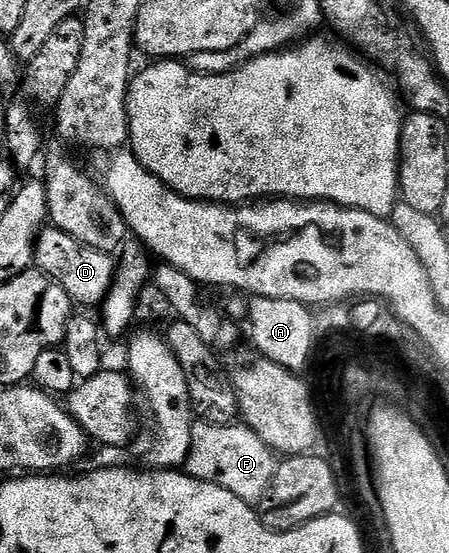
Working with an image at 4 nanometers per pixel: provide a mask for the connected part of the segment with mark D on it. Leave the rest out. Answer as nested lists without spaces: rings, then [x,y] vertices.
[[[45,226],[35,239],[34,267],[45,273],[50,280],[57,281],[76,305],[95,304],[99,306],[106,298],[111,283],[115,281],[117,260],[110,252],[102,252],[93,246],[85,246],[77,242],[77,238],[65,234],[59,228]]]

